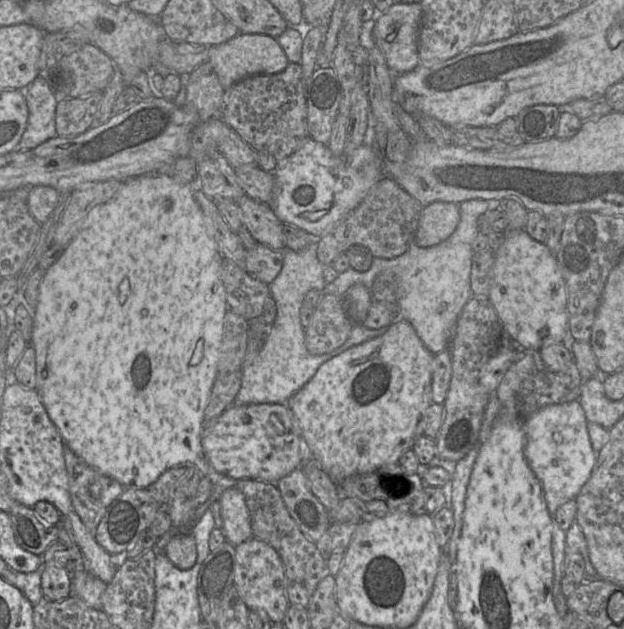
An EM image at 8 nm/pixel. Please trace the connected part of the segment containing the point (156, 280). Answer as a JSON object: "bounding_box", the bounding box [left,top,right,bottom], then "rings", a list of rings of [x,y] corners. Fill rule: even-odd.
{"bounding_box":[30,174,228,490],"rings":[[[161,174],[141,175],[125,179],[123,181],[124,182],[122,183],[121,188],[112,196],[112,198],[103,204],[97,205],[89,212],[87,218],[82,224],[81,229],[67,245],[62,256],[45,271],[45,275],[39,289],[38,302],[34,308],[33,332],[30,344],[34,347],[36,352],[37,387],[35,389],[38,390],[51,420],[61,432],[65,445],[69,446],[70,449],[89,466],[101,474],[115,479],[121,485],[123,485],[126,490],[127,488],[147,489],[159,479],[163,472],[180,465],[195,465],[195,467],[198,467],[201,470],[203,475],[209,475],[210,464],[204,455],[201,443],[203,415],[217,377],[217,365],[223,337],[224,317],[228,311],[228,307],[226,303],[225,288],[220,278],[220,270],[224,258],[219,252],[216,243],[209,236],[202,212],[195,201],[193,191],[194,187],[196,186],[190,184],[181,184],[173,178]]]}

